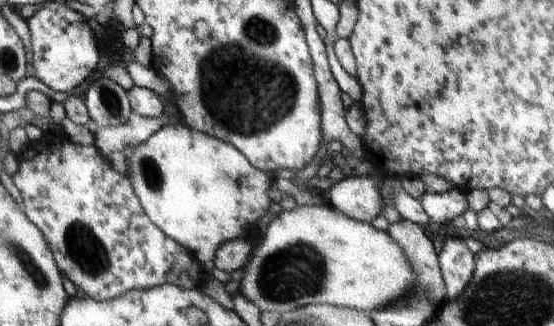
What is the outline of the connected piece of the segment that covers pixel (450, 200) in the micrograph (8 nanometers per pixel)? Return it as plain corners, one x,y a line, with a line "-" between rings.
451,188
444,193
426,193
419,199
423,210
432,221
448,223
468,210
466,193

